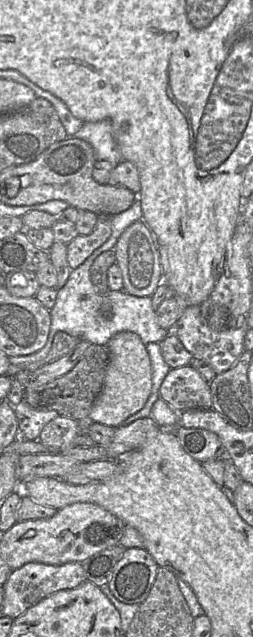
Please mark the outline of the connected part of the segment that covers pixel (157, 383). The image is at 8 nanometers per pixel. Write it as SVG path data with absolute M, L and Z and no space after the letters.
M148 343L146 344L146 350L148 352L151 371L152 371L152 388L150 395L145 405L137 413L129 416L122 425L127 426L135 420L149 417L151 414L151 408L159 397L159 388L166 377L167 373L171 369L168 364L164 361L161 348L159 343Z

